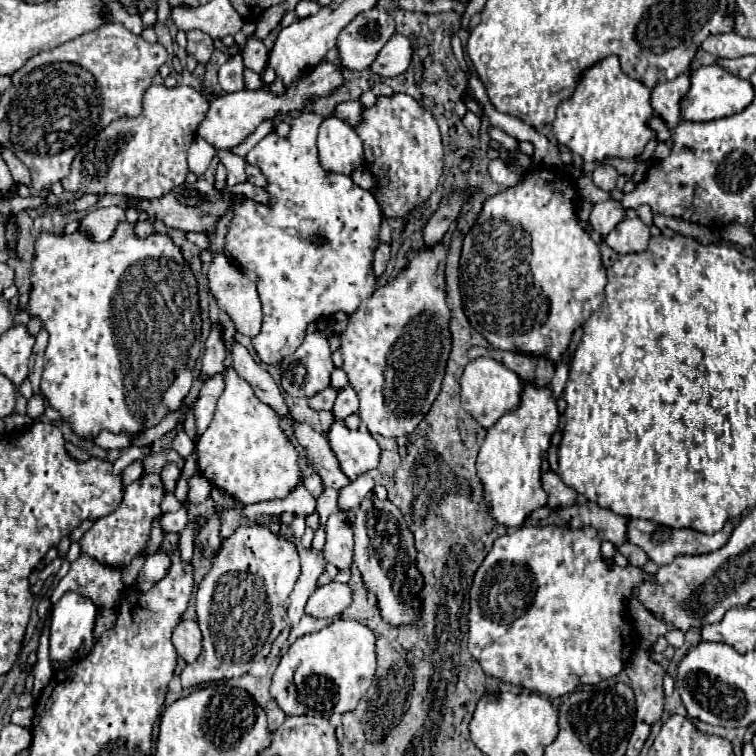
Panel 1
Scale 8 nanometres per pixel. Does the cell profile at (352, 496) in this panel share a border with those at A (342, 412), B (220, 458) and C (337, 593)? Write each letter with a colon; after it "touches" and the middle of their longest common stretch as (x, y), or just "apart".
A: apart
B: apart
C: apart

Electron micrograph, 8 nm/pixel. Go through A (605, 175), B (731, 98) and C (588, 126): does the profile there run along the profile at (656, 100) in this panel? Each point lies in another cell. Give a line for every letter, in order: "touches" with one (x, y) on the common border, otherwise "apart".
A: apart
B: touches (683, 96)
C: touches (650, 103)

